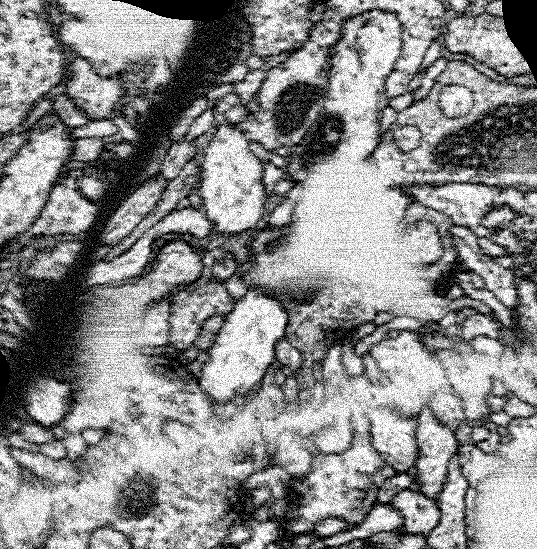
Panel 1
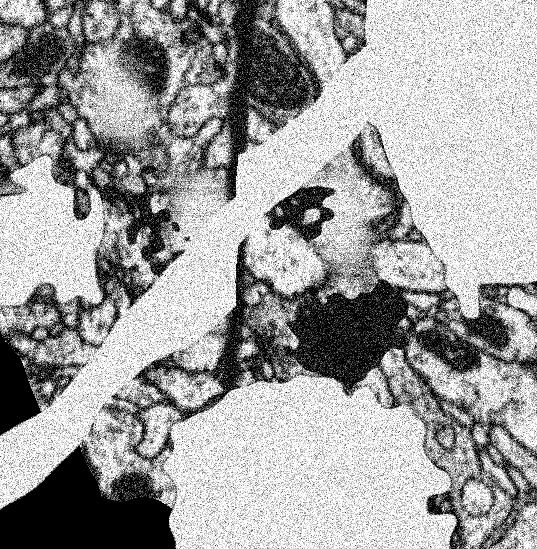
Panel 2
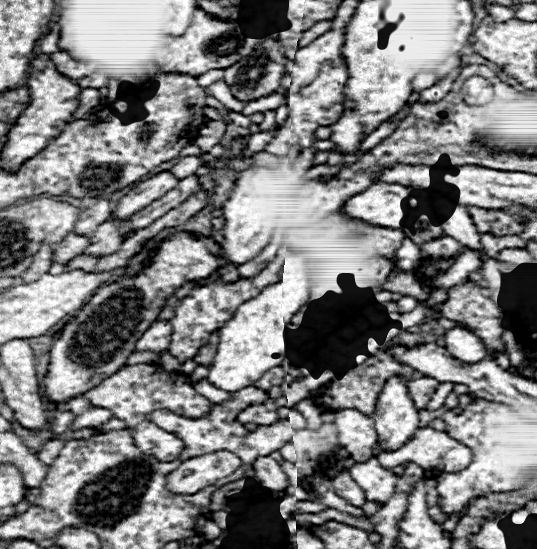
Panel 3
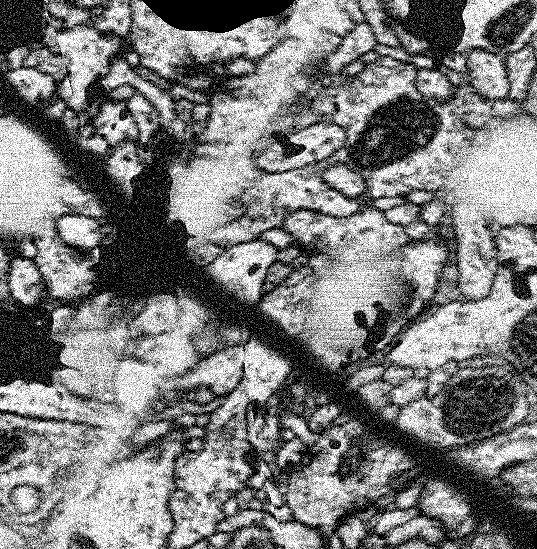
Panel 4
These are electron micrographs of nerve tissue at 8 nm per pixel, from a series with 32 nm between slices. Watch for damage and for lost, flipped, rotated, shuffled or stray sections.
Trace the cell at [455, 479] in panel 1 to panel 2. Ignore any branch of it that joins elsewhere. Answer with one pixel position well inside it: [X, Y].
[67, 350]

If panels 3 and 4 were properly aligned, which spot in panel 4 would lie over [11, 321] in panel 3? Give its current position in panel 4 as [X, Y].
[474, 322]

